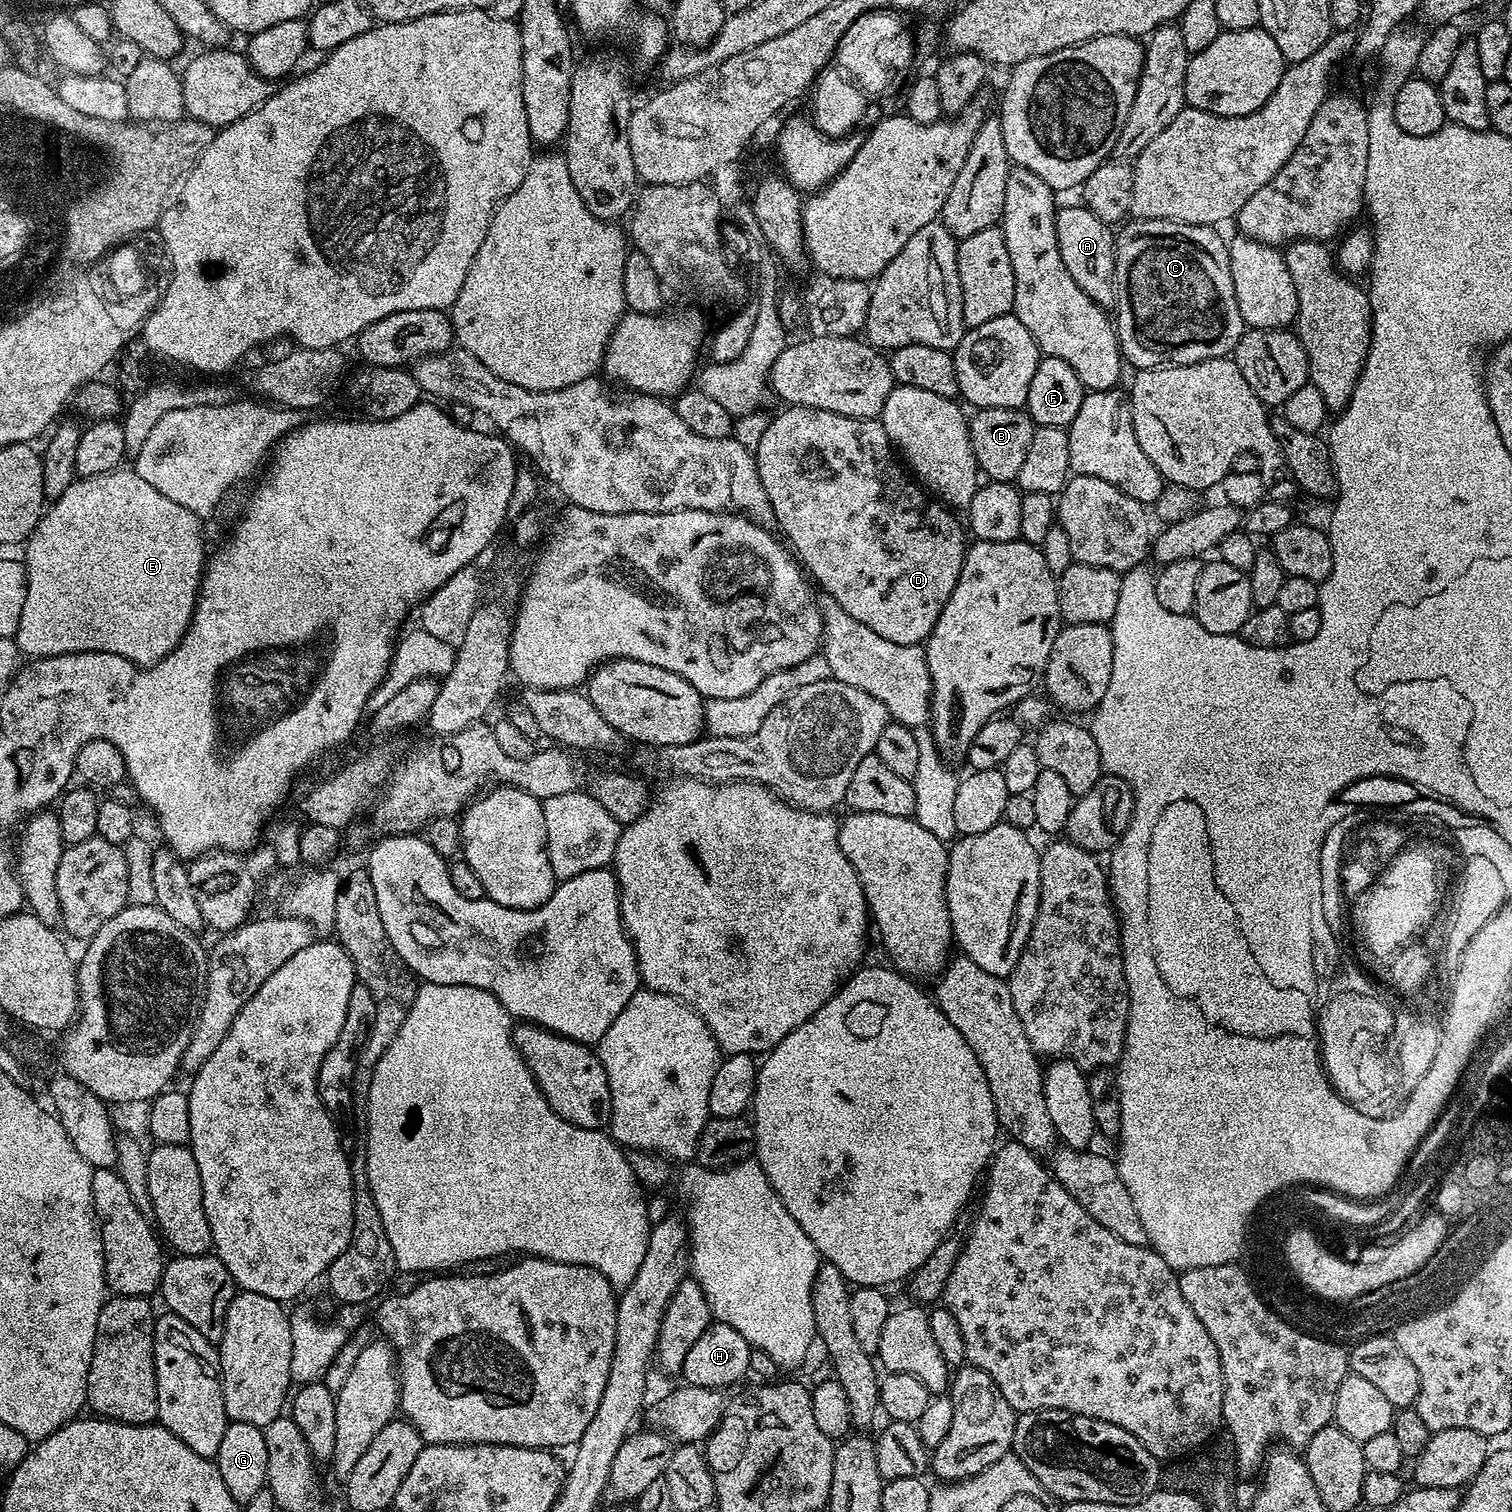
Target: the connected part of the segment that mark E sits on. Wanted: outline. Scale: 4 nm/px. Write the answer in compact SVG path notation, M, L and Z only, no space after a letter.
M133 470L103 472L100 476L86 476L73 480L57 500L47 505L38 526L26 541L22 559L28 571L26 582L26 602L22 602L22 618L18 618L18 630L14 637L21 653L28 658L41 656L61 656L75 652L109 652L118 654L130 662L141 666L157 664L174 651L192 625L192 615L196 609L196 598L200 594L200 579L204 577L206 555L204 556L204 532L200 529L201 517L178 506L173 499L166 498L149 482L140 478Z

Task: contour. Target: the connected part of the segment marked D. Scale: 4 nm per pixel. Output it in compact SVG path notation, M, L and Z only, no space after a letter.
M788 406L783 410L785 412L778 413L776 417L773 415L769 419L765 434L758 442L754 455L758 466L758 478L762 478L766 498L770 498L775 523L777 525L780 523L781 530L788 535L787 543L790 545L791 551L802 565L805 573L818 585L818 588L818 583L820 583L819 591L823 595L834 598L834 602L838 602L838 606L842 606L842 610L846 610L846 614L850 614L850 618L858 618L858 622L862 622L862 626L870 626L870 630L874 630L874 634L879 634L881 638L886 638L890 642L923 645L938 622L938 614L942 614L946 602L950 602L950 594L954 594L954 586L958 583L958 574L962 570L966 551L965 529L962 524L962 529L960 529L959 522L951 516L953 513L943 503L937 502L919 483L910 479L909 473L902 467L901 461L894 451L894 445L889 440L879 419L859 420L842 414L834 414L830 410L799 406Z

